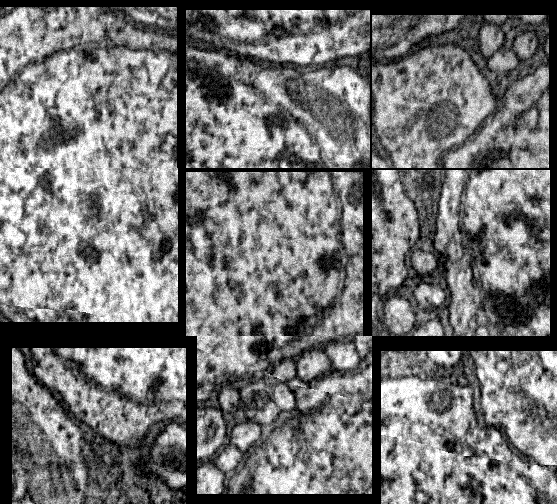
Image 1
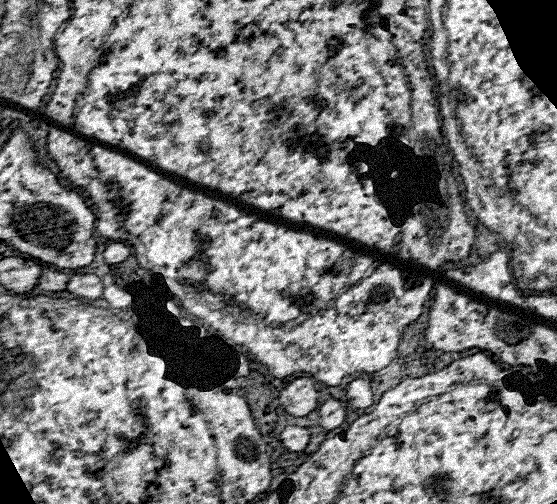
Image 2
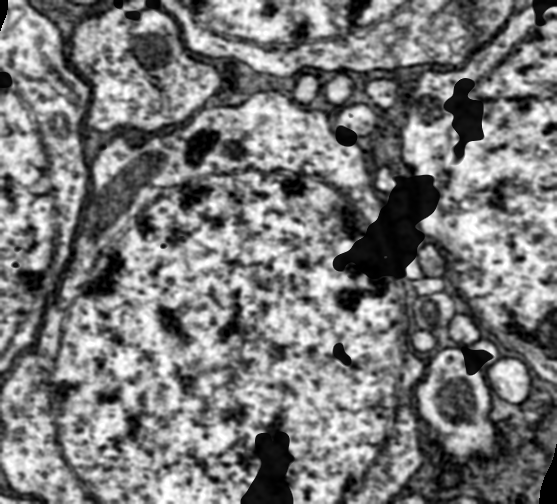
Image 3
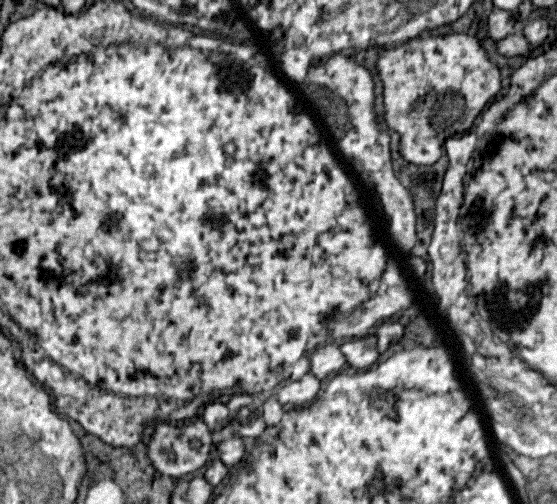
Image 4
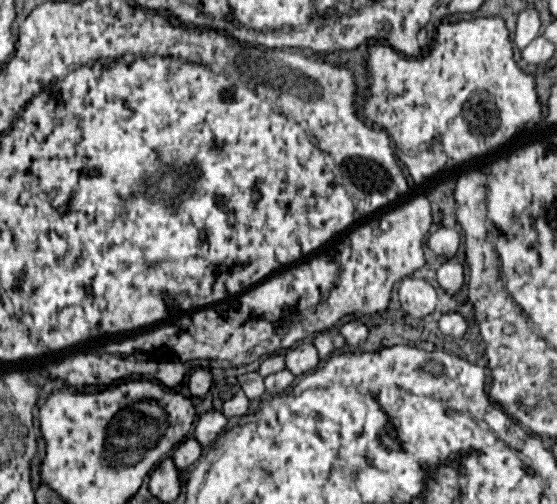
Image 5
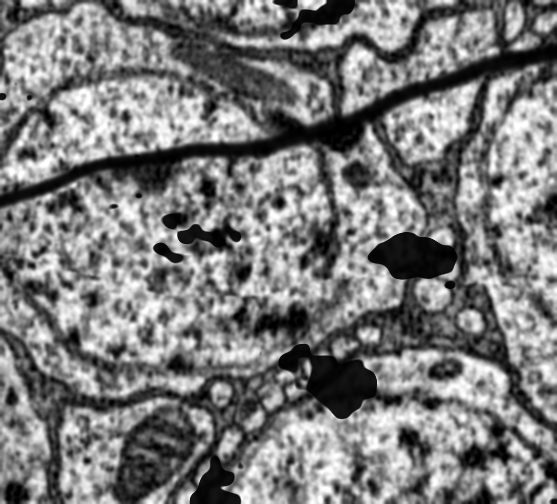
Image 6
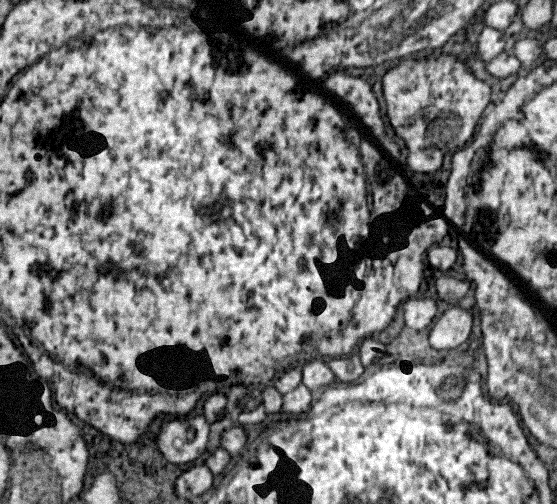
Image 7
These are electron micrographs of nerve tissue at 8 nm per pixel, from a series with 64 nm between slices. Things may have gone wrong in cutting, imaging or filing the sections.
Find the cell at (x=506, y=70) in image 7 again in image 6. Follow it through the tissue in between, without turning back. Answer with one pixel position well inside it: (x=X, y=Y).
(x=527, y=43)

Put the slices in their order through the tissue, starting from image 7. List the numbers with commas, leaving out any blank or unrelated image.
7, 4, 1, 3, 2, 5, 6

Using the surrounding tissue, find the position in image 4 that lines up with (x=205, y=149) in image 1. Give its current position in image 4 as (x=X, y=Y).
(x=228, y=144)

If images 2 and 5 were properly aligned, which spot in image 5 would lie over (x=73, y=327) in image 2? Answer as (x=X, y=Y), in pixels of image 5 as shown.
(x=242, y=456)

